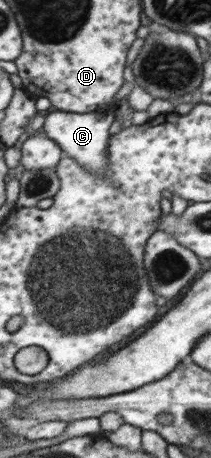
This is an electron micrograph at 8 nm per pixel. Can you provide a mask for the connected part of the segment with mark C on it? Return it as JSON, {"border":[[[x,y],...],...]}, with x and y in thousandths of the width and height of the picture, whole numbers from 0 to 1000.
{"border":[[[531,240],[493,249],[455,247],[318,247],[256,242],[213,255],[209,293],[261,308],[303,336],[346,343],[384,362],[403,362],[436,378],[479,380],[517,365],[512,325],[521,317],[521,275],[545,264]]]}

